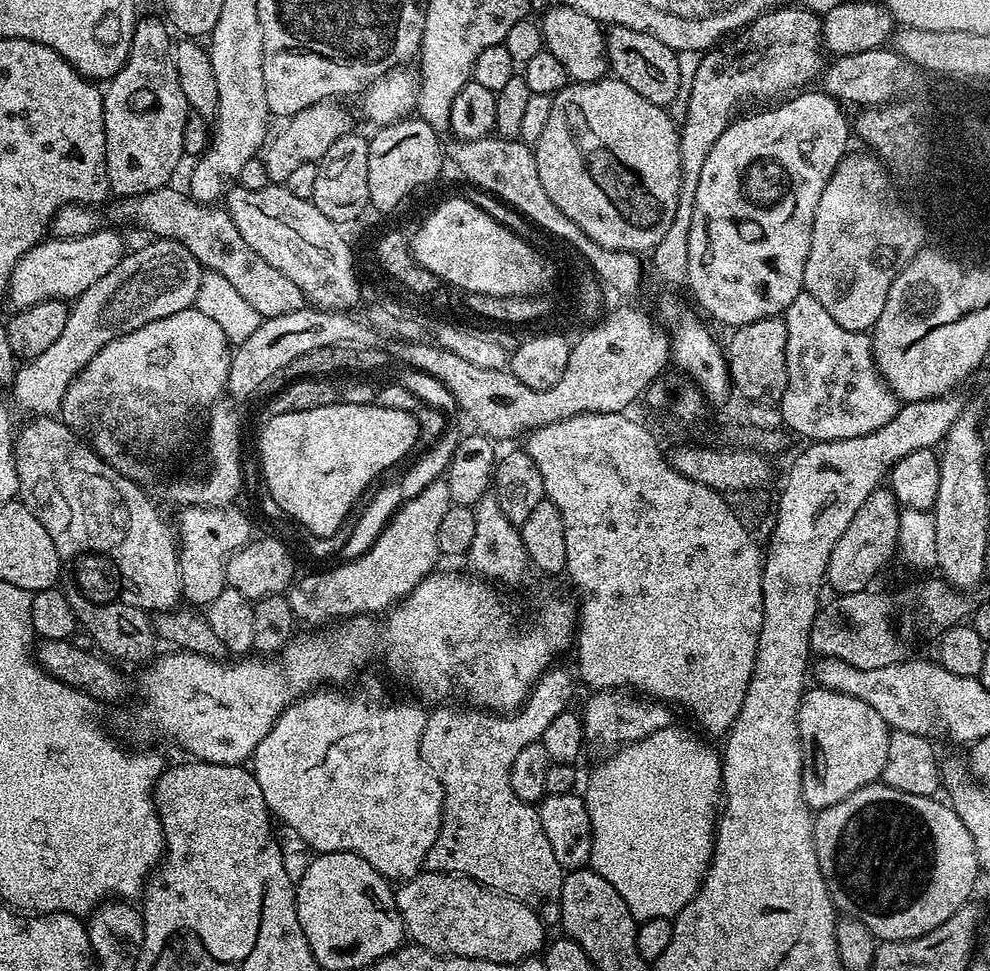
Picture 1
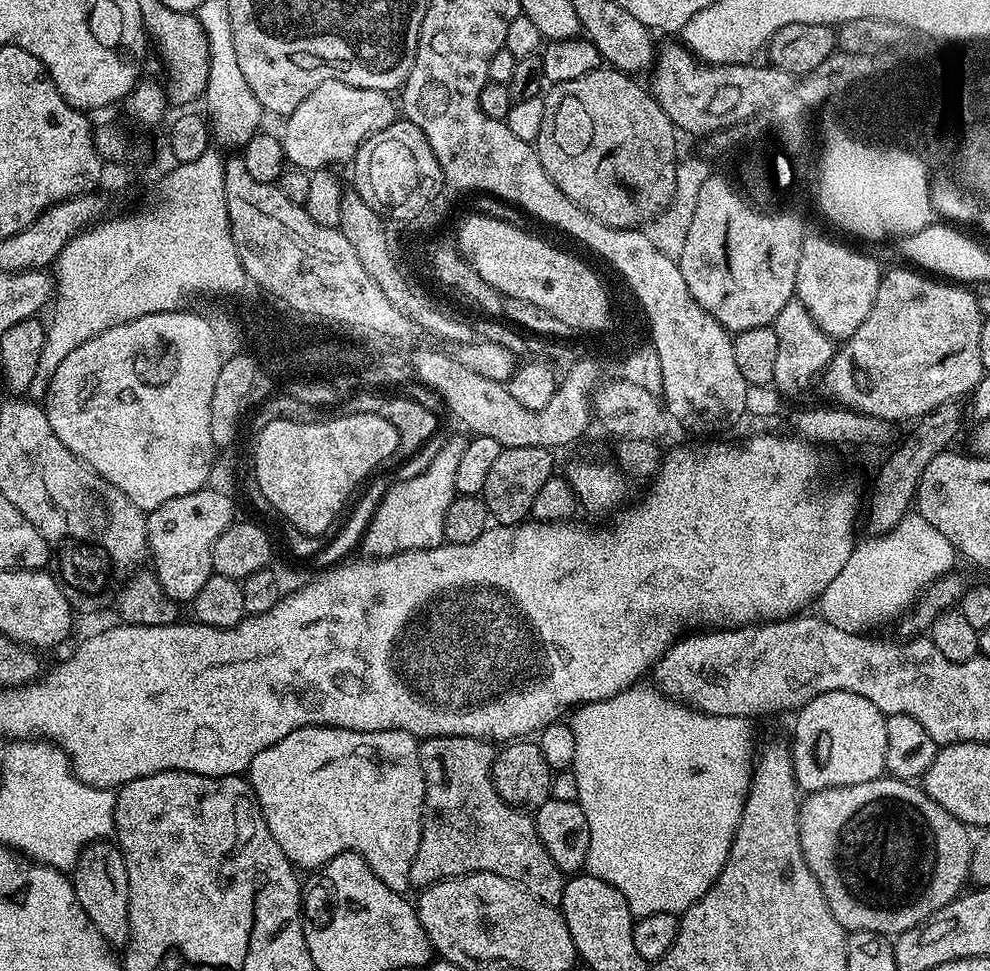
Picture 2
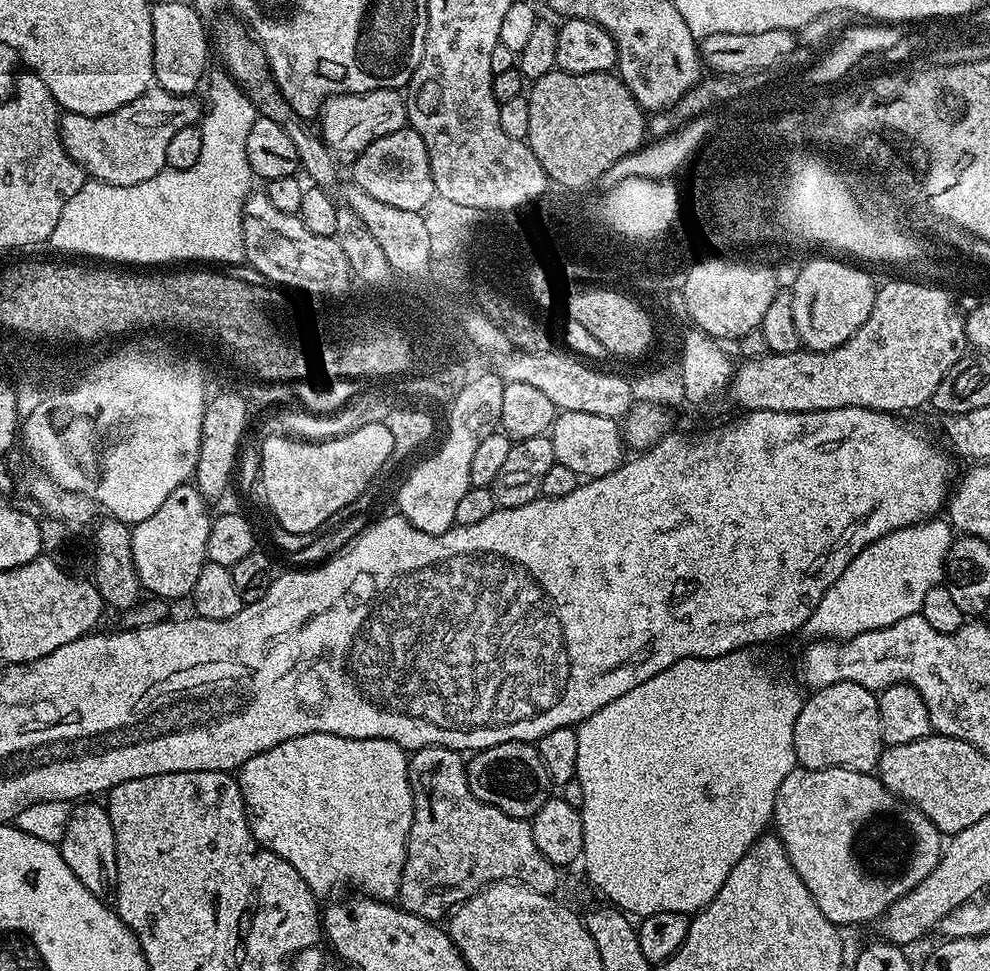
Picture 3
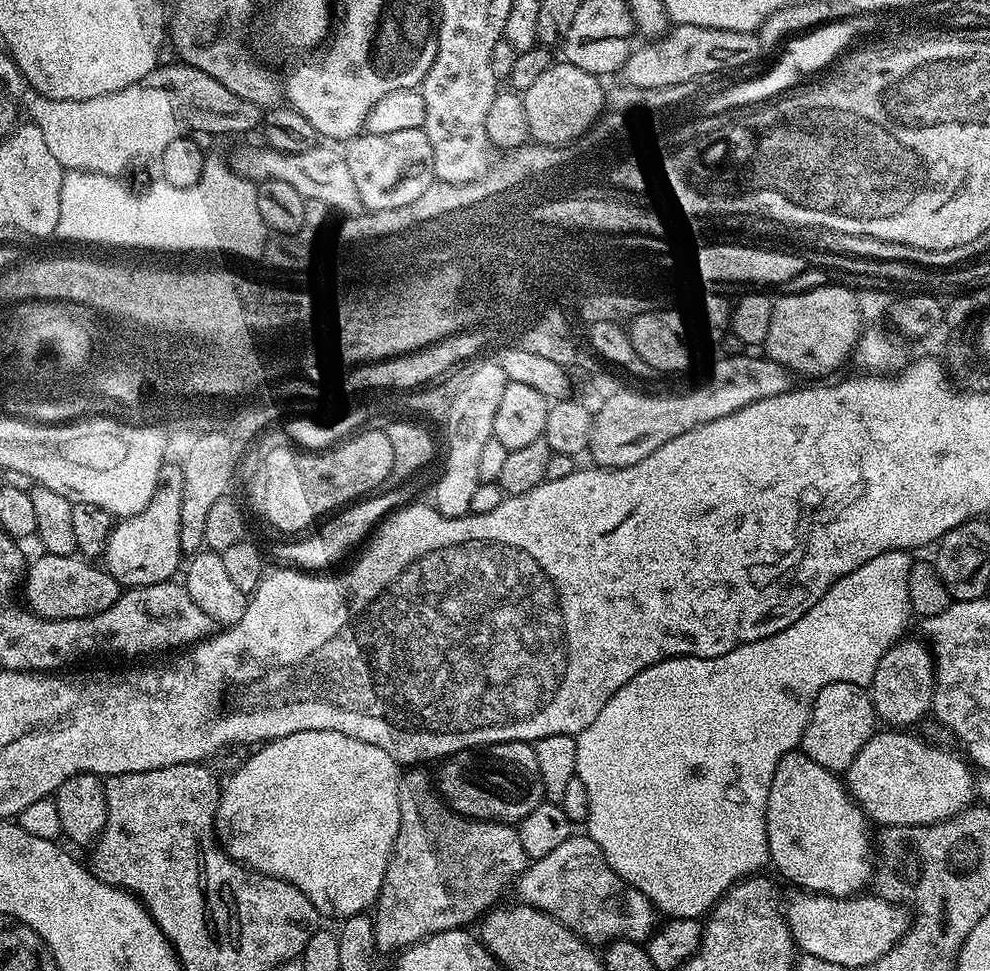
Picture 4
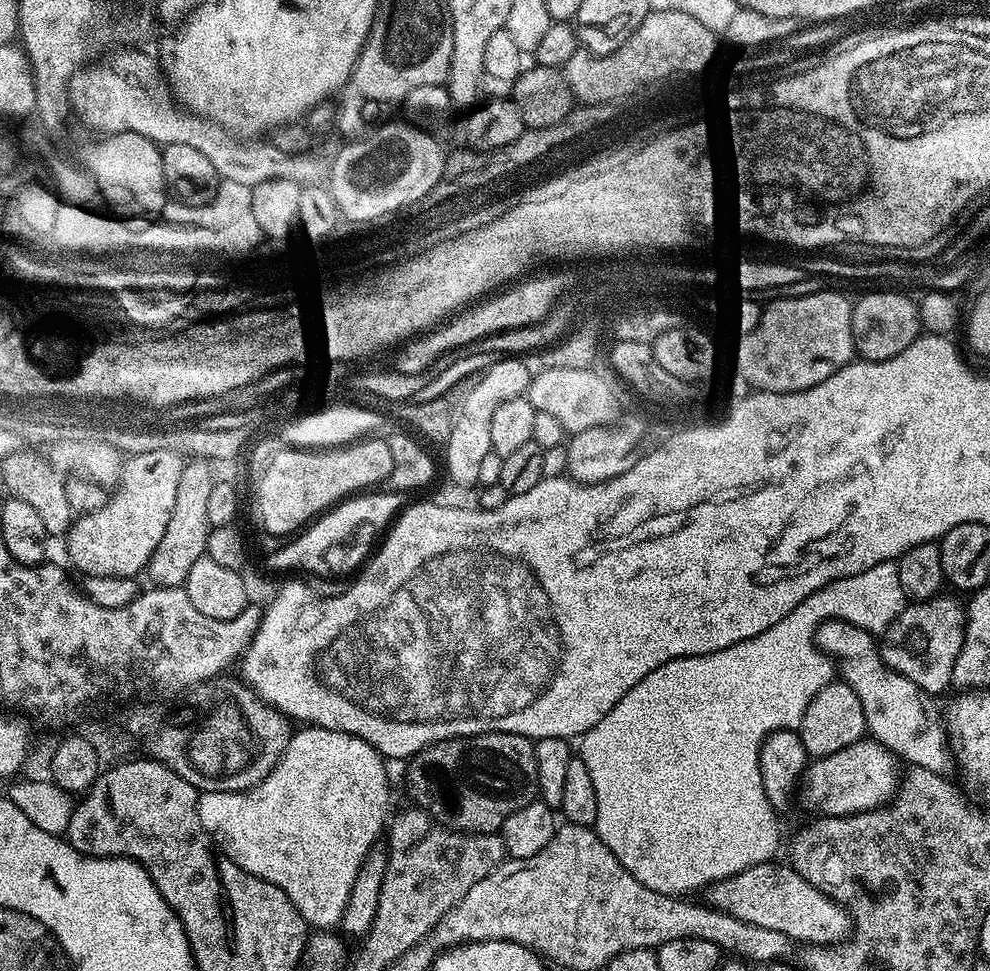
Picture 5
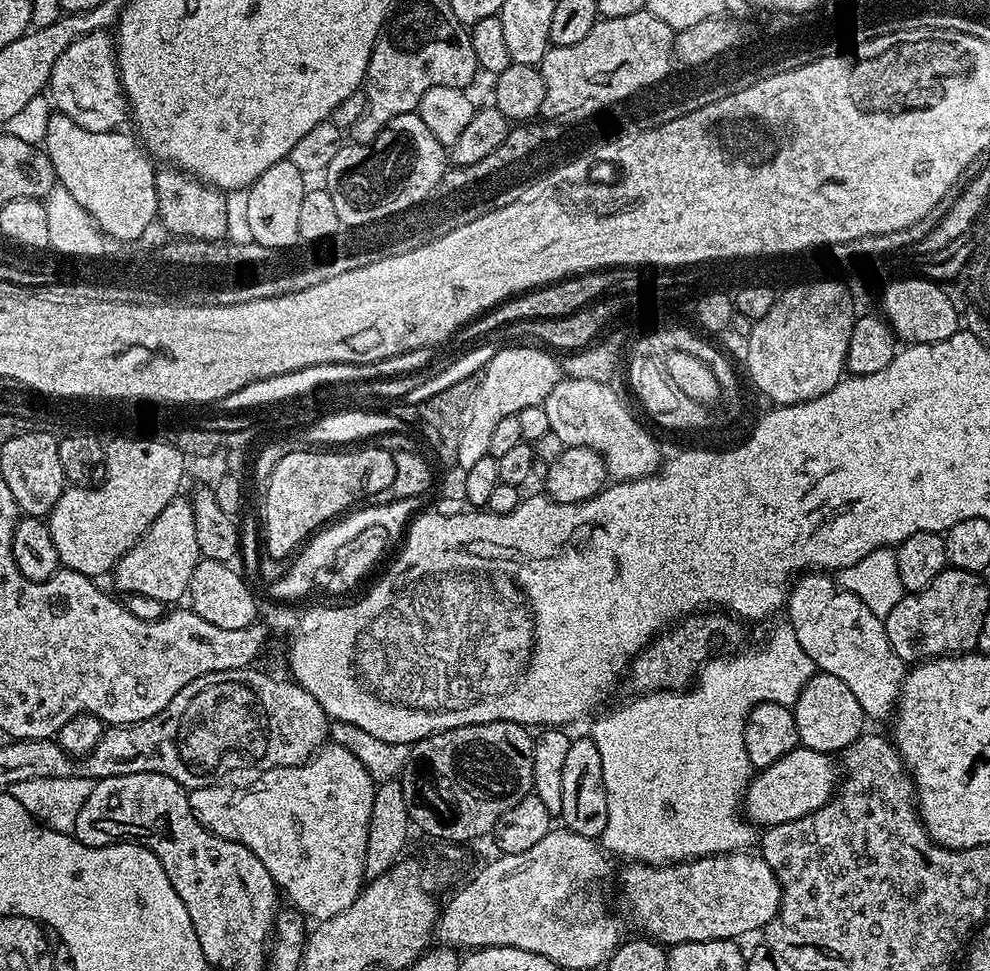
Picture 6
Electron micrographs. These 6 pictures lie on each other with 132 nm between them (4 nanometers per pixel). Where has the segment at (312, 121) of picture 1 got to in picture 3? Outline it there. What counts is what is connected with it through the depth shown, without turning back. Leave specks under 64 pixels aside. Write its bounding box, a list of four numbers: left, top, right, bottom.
[318,88,408,166]

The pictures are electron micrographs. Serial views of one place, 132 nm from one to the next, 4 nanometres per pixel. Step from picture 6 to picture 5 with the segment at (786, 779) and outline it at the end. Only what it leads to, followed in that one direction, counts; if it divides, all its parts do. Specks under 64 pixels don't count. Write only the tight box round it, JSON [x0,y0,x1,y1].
[798,738,902,817]

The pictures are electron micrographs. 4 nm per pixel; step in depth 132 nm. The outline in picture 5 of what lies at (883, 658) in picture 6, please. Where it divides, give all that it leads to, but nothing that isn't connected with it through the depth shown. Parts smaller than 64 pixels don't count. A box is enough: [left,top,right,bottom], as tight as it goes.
[816,620,954,774]

